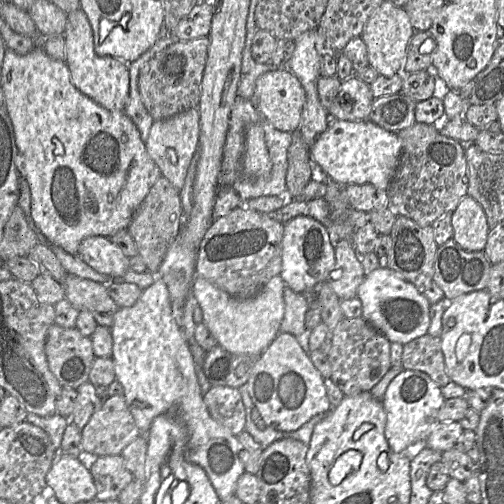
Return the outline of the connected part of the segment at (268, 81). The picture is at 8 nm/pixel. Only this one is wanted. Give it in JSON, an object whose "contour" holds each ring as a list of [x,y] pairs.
{"contour":[[[288,69],[272,70],[261,75],[249,100],[276,130],[286,133],[298,130],[305,92]]]}

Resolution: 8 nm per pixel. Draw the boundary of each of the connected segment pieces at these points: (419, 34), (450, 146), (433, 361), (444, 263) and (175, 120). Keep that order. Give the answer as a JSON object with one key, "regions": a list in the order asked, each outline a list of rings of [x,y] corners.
{"regions":[[[[429,30],[415,31],[408,44],[404,66],[405,74],[426,70],[431,64],[431,53],[435,49],[435,40]]],[[[415,122],[397,132],[397,135],[402,143],[402,151],[393,177],[385,190],[386,209],[396,217],[408,218],[420,226],[430,226],[442,214],[452,212],[467,195],[465,146],[455,139],[442,135],[434,125],[425,123]]],[[[425,334],[404,344],[401,366],[426,373],[439,387],[451,381],[446,373],[439,337]]],[[[451,238],[436,250],[432,281],[443,291],[446,299],[452,300],[462,294],[486,290],[491,265],[483,251],[465,251]]],[[[196,108],[182,112],[166,120],[154,121],[144,143],[148,156],[158,167],[161,176],[180,191],[199,144],[199,112]]]]}

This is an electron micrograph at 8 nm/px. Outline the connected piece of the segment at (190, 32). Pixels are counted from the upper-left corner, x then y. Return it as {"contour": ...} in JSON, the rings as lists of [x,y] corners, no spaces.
{"contour":[[[206,2],[194,5],[190,13],[171,32],[171,36],[177,41],[189,41],[208,37],[212,15],[212,6]]]}

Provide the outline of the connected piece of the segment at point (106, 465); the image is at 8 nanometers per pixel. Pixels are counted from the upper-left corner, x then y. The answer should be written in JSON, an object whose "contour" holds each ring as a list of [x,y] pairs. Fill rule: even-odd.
{"contour":[[[82,451],[77,457],[92,475],[99,501],[116,500],[120,492],[134,479],[121,455],[94,456]]]}

